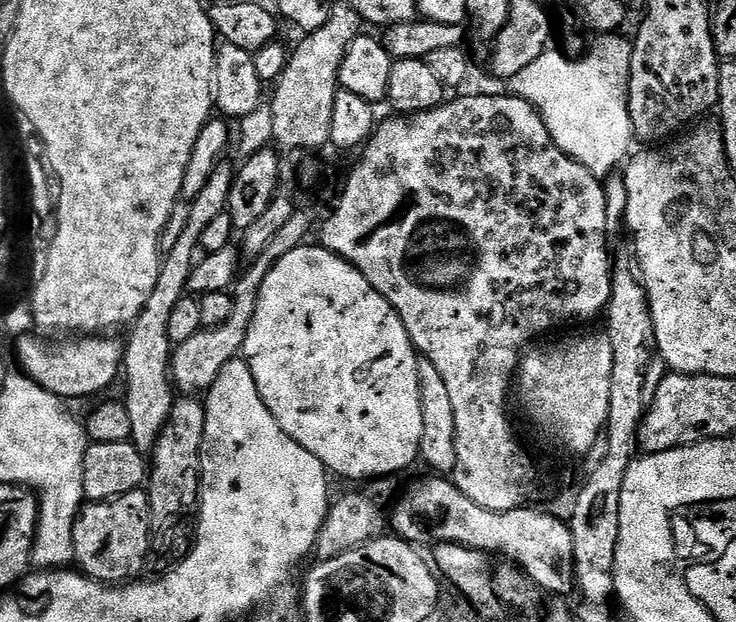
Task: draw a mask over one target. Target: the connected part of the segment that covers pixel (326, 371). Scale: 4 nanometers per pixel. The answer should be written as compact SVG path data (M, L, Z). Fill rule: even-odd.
M301 246L290 250L266 274L266 282L262 282L262 290L258 294L258 306L254 310L254 318L250 322L250 330L246 334L246 342L242 349L243 359L248 361L250 374L254 374L254 382L258 386L258 394L262 402L274 414L278 426L298 446L310 450L318 462L322 462L333 477L345 476L348 480L372 480L375 476L390 476L402 468L416 462L420 455L422 436L422 412L420 387L418 386L418 353L412 347L412 339L408 336L402 318L396 313L391 302L378 290L370 286L370 282L347 260L337 256L330 249L323 246L308 248Z

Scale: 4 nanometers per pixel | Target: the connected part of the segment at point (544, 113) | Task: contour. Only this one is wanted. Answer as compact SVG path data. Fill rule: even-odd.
M624 34L601 35L601 40L579 58L546 50L526 70L514 74L510 82L511 95L520 96L536 108L552 143L597 178L619 169L629 155L628 147L634 144L628 109L633 41L620 35Z

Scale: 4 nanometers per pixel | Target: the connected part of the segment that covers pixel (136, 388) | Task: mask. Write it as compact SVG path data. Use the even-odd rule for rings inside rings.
M220 162L206 180L202 192L188 205L188 225L186 230L174 242L174 248L163 253L160 262L158 282L154 282L154 290L150 290L150 298L146 298L146 306L136 315L130 325L132 333L128 336L128 344L122 348L122 380L128 385L124 388L122 399L126 406L126 414L130 414L131 444L139 452L151 453L156 440L160 437L162 426L170 416L174 399L174 388L170 383L170 363L174 345L170 338L170 313L188 292L188 280L192 277L194 259L201 247L200 239L210 221L222 214L228 207L230 186L234 175L233 165Z

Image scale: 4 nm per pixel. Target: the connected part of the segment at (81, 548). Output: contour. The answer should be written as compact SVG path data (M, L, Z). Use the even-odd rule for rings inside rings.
M144 490L127 492L112 500L85 503L74 522L74 554L79 571L105 586L135 581L143 573L140 571L144 568L148 547L154 544L148 533L149 514L148 494Z

